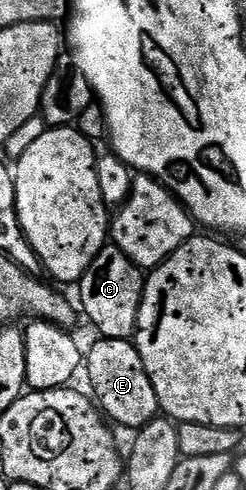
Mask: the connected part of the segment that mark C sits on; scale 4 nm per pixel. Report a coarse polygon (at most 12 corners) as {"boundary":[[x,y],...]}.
{"boundary":[[113,244],[76,290],[104,338],[133,339],[146,278]]}

